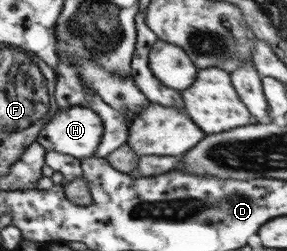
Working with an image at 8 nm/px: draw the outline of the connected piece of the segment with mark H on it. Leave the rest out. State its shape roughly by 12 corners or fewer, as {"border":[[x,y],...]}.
{"border":[[92,108],[61,109],[39,132],[49,151],[91,158],[104,137]]}

